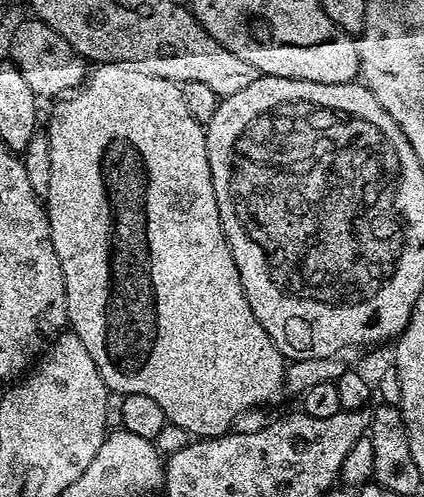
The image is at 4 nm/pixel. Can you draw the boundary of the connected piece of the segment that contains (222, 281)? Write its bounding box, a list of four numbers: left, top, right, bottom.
[45,62,287,439]

